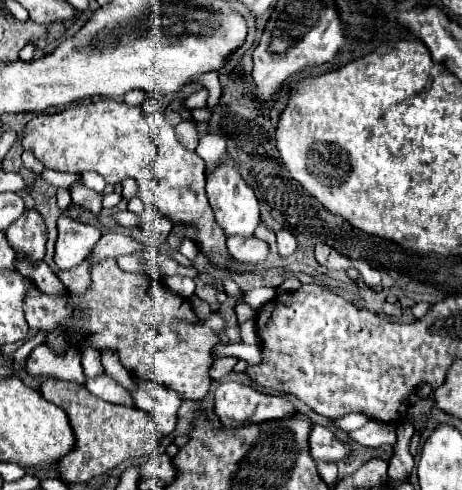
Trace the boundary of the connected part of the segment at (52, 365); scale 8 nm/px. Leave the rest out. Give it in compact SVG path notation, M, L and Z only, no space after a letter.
M40 343L34 347L26 359L26 371L30 375L46 375L46 377L60 377L70 379L84 385L84 371L80 365L80 353L76 347L68 349L66 355L54 355L54 351Z

